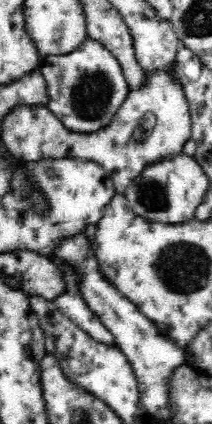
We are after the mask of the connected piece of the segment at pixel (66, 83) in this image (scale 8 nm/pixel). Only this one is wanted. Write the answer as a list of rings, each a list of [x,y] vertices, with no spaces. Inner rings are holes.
[[[90,37],[64,55],[40,57],[36,69],[46,82],[48,108],[70,131],[93,132],[108,125],[130,93],[118,59],[102,42]]]

